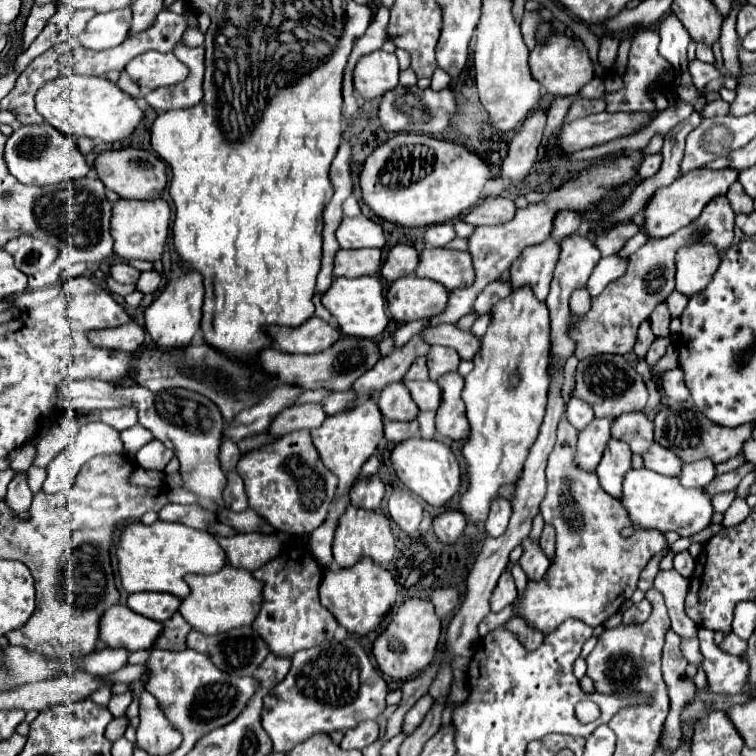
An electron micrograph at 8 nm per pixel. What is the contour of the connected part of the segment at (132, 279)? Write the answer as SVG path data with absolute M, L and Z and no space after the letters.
M118 263L118 265L114 265L114 267L112 267L112 275L114 275L114 277L118 277L122 283L136 283L136 279L138 279L140 271L132 269L132 267L130 267L130 265L126 265L126 263Z

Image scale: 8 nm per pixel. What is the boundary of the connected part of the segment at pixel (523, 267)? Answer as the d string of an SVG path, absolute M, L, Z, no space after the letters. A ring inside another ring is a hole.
M548 237L544 243L524 249L524 253L510 267L510 283L532 285L536 297L544 301L548 297L558 255L560 255L560 245L552 237Z

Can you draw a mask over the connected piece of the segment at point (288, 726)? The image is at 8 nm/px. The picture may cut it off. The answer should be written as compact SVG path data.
M346 637L340 643L332 639L312 649L298 651L292 657L292 667L284 681L272 687L264 697L260 719L272 741L272 749L276 753L288 753L304 741L304 737L312 737L312 733L346 731L360 721L376 719L386 707L386 695L388 685L362 645L354 637Z

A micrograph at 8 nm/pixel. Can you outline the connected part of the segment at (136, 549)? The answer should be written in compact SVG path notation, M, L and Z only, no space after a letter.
M140 521L130 523L124 527L116 555L120 561L122 587L128 593L164 591L180 599L186 599L190 595L190 587L186 585L184 575L216 573L228 563L224 549L210 533L168 521L156 521L152 525L144 525Z

